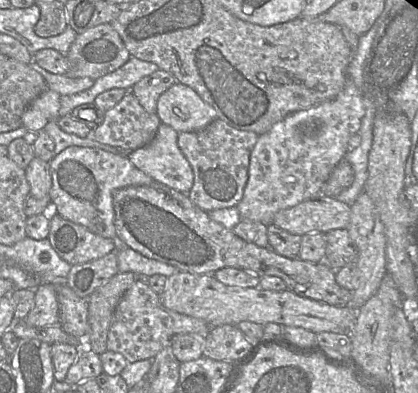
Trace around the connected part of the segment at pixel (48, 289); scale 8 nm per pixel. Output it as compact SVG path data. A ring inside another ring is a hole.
M51 283L39 285L35 290L35 305L24 321L32 327L60 325L59 304Z

